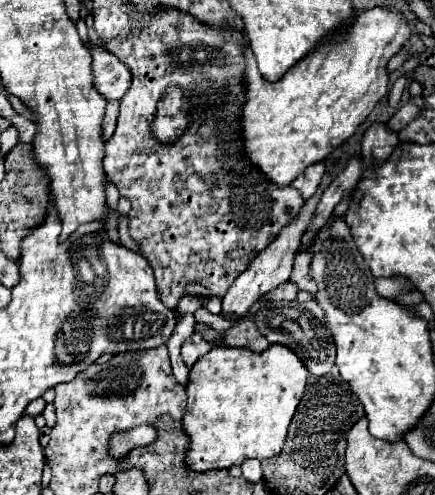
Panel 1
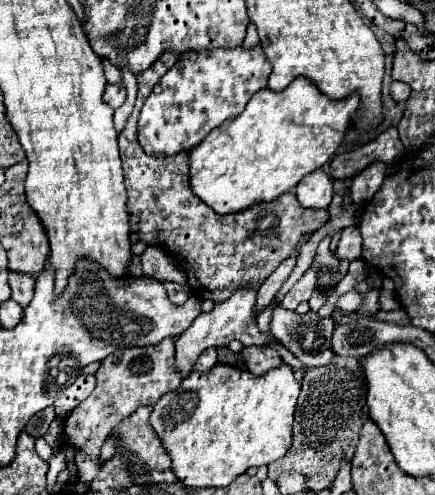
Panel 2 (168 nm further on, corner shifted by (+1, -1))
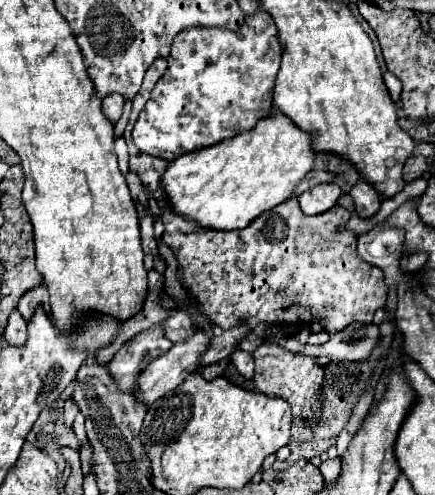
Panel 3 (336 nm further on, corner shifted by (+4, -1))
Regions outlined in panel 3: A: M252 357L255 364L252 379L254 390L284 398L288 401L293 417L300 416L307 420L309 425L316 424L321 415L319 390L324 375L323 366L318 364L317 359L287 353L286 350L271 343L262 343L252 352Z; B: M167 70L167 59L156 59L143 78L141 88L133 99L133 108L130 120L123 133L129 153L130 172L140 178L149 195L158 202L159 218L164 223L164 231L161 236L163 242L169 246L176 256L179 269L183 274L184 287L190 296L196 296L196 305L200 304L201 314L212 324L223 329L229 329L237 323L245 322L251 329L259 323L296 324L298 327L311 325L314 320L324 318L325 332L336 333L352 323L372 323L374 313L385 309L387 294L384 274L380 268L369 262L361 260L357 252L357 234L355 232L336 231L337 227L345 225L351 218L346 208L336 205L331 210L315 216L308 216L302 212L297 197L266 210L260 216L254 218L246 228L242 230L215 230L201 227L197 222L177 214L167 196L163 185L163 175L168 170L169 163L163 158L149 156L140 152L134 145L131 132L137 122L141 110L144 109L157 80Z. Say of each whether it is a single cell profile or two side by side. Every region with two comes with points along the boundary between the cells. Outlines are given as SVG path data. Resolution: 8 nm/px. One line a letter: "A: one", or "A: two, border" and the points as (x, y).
A: one
B: one

